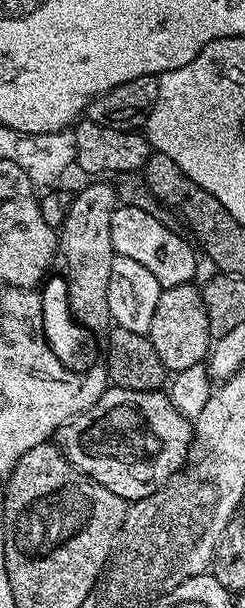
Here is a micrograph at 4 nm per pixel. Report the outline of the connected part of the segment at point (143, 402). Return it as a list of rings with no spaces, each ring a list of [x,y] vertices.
[[[111,385],[88,411],[58,432],[57,443],[67,460],[81,473],[105,485],[109,493],[134,501],[149,497],[183,470],[189,458],[189,420],[171,404],[166,390],[134,391]]]

